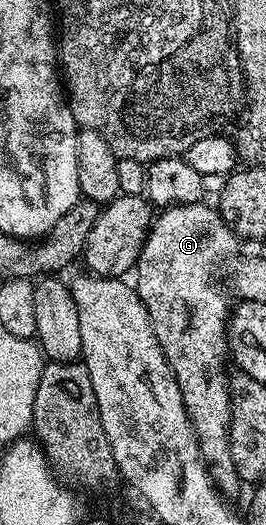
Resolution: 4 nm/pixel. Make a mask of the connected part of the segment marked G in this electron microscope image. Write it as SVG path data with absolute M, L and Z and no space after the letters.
M208 202L199 204L173 204L161 211L159 215L153 219L152 227L148 230L148 237L140 251L140 257L136 260L134 269L134 287L140 296L142 306L146 306L146 314L150 318L150 326L154 330L154 338L158 338L158 346L162 346L162 354L166 358L166 362L170 366L170 370L174 374L174 378L178 382L178 390L182 390L182 402L186 406L186 414L190 426L194 430L194 438L196 445L200 451L202 462L206 466L206 470L212 479L212 485L220 491L221 496L232 498L232 495L242 487L242 481L238 470L234 470L234 457L230 455L230 394L228 393L229 373L224 372L224 363L229 363L230 353L228 350L228 318L230 315L230 303L226 297L220 293L220 264L224 264L236 252L236 243L238 237L232 228L221 218L219 211L215 207L212 208Z

